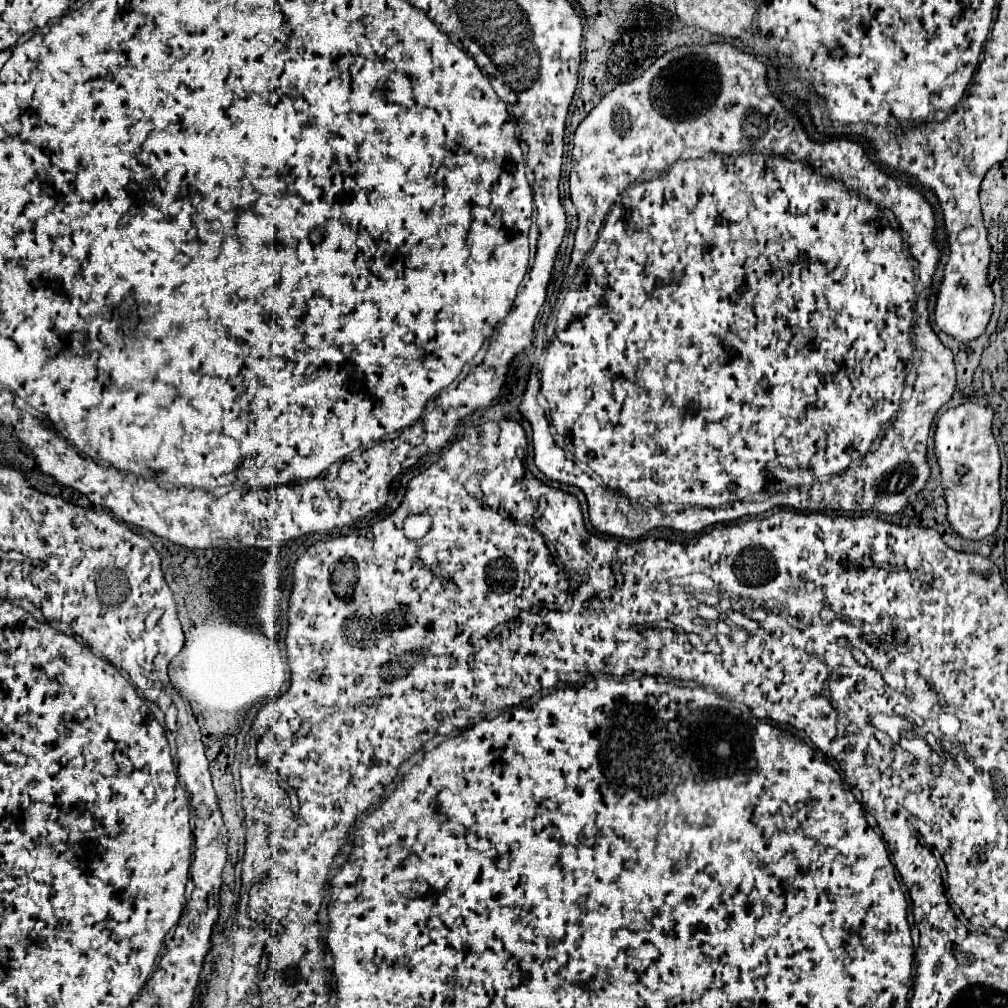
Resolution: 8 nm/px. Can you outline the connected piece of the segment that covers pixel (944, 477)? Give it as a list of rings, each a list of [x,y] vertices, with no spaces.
[[[963,403],[941,413],[935,429],[935,455],[941,467],[941,483],[947,501],[947,519],[965,539],[991,535],[1001,521],[1003,501],[999,495],[1001,459],[991,433],[993,409],[977,403]]]

